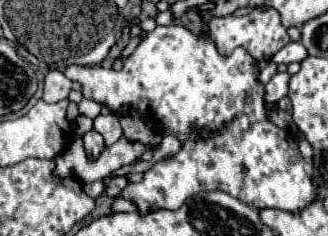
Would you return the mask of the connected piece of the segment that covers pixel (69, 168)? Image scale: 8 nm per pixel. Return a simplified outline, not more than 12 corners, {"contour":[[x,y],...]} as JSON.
{"contour":[[80,135],[56,161],[54,177],[92,183],[134,163],[144,147],[122,137],[96,159]]}

